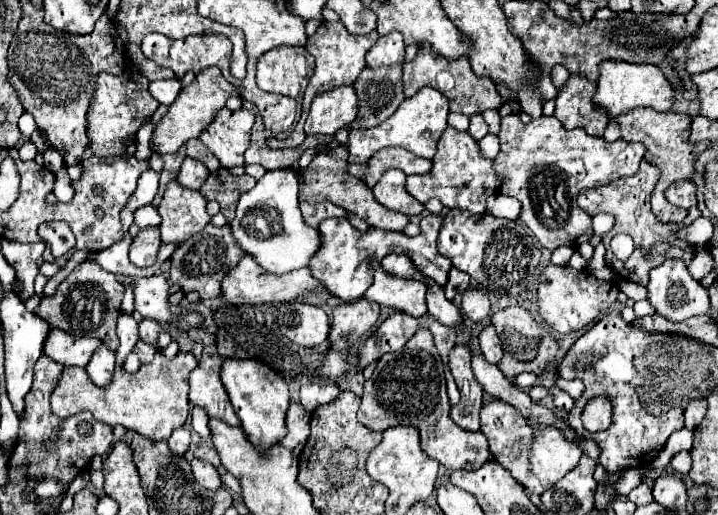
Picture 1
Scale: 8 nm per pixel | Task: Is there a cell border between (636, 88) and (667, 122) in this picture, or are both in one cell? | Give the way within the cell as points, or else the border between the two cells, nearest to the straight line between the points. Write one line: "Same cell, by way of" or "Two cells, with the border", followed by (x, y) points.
Two cells, with the border (611, 118), (624, 116), (632, 109), (637, 109), (638, 107), (652, 108), (654, 111), (661, 112), (672, 111)

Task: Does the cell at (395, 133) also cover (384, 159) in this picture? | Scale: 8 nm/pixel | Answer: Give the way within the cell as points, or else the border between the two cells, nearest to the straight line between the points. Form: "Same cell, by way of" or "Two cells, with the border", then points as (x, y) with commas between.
Two cells, with the border (367, 163), (370, 157), (374, 156), (374, 153), (377, 153), (380, 149), (390, 147), (401, 147), (416, 155)

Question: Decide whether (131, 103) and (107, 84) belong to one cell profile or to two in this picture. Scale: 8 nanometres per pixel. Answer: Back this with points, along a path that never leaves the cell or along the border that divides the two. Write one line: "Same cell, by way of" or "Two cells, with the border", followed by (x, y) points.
Same cell, by way of (117, 96)

